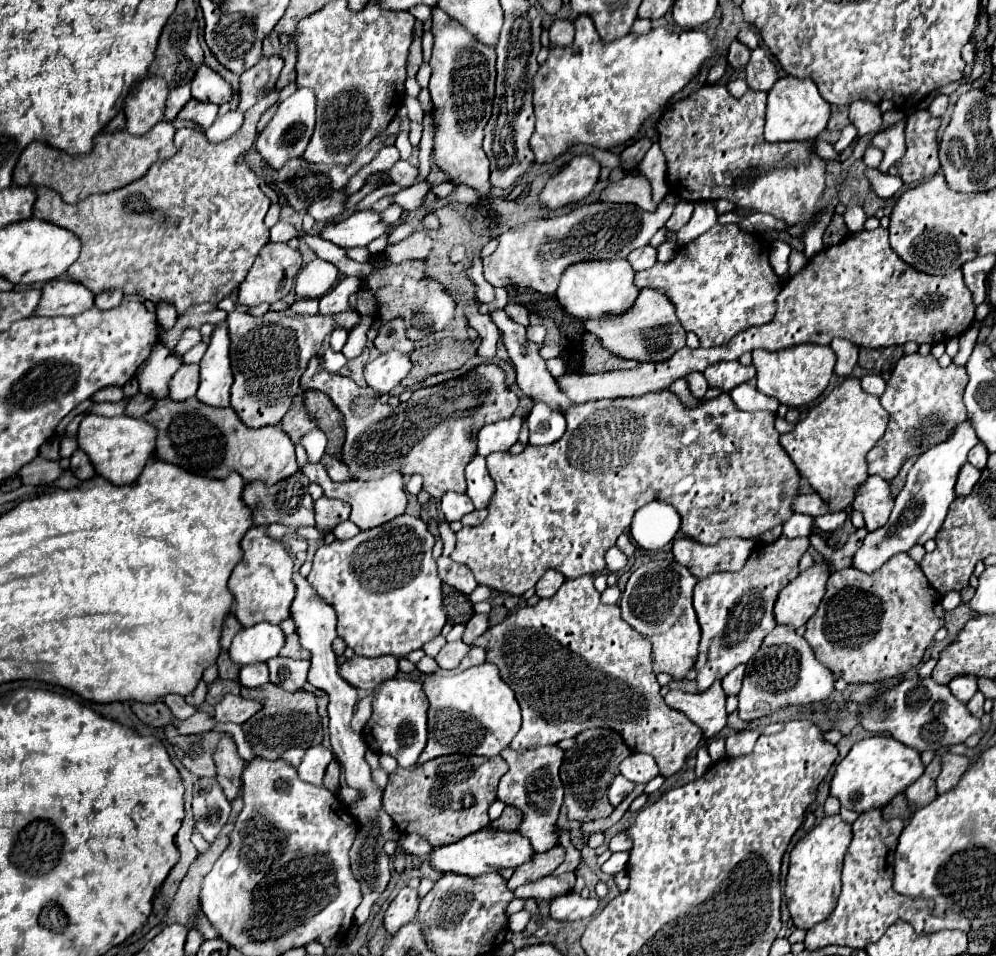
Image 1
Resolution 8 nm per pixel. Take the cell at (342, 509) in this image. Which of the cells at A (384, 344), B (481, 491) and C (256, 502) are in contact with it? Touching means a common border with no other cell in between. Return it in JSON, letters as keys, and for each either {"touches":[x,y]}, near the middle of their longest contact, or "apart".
{"A":"apart","B":"apart","C":{"touches":[313,513]}}

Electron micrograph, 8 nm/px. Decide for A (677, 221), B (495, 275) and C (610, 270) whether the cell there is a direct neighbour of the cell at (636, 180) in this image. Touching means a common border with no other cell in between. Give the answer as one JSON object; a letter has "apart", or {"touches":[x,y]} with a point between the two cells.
{"A":"apart","B":{"touches":[629,203]},"C":"apart"}

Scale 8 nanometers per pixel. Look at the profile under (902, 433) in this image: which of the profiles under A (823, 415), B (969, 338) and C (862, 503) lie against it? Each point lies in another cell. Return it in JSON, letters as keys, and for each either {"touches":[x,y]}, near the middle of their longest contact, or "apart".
{"A":{"touches":[880,437]},"B":{"touches":[958,365]},"C":{"touches":[881,477]}}

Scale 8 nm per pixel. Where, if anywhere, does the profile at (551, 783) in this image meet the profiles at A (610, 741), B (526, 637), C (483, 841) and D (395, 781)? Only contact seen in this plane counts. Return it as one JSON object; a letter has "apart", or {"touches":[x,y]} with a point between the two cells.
{"A":{"touches":[560,778]},"B":{"touches":[533,746]},"C":{"touches":[527,838]},"D":{"touches":[502,775]}}

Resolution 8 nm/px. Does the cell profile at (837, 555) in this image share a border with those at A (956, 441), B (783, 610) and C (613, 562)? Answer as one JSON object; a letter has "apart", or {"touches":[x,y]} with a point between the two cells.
{"A":{"touches":[858,548]},"B":{"touches":[830,565]},"C":"apart"}

